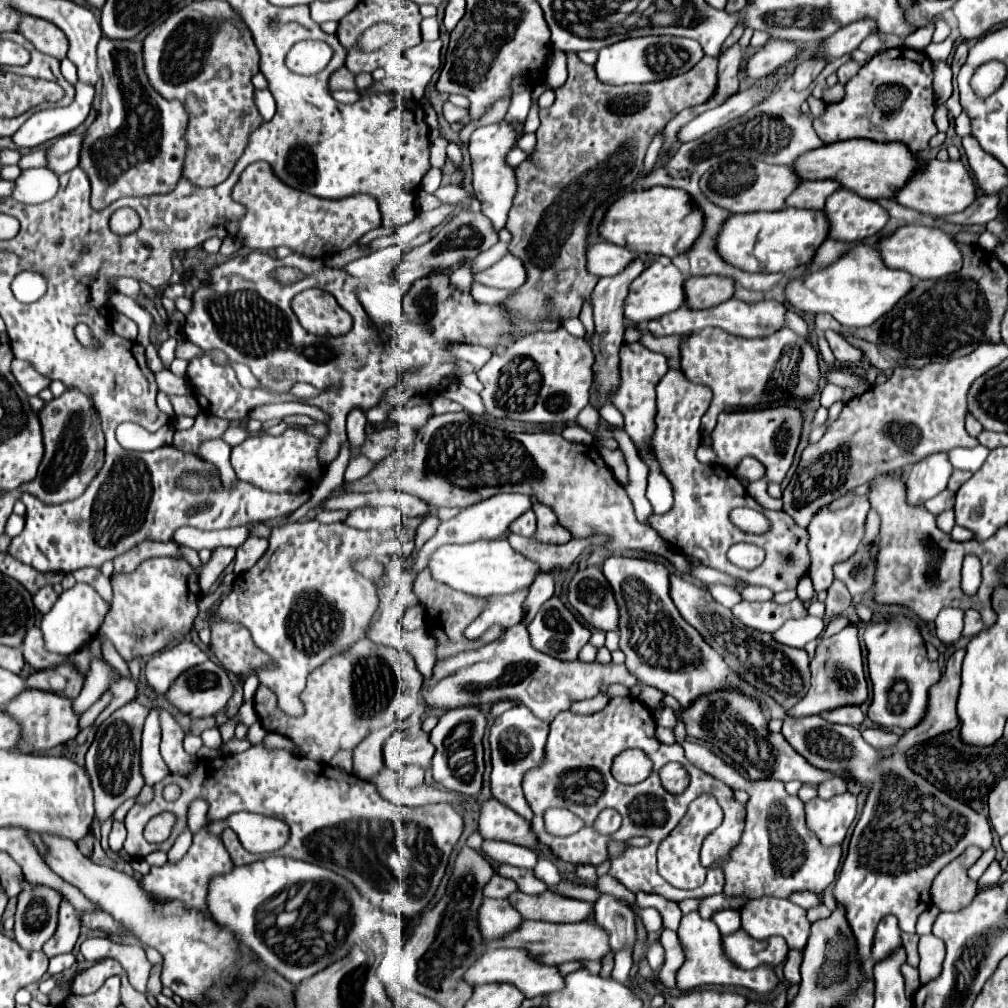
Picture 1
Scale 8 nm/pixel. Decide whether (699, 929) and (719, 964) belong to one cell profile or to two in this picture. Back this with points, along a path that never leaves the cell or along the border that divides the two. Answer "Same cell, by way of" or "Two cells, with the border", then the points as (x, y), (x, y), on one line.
Same cell, by way of (702, 950)

